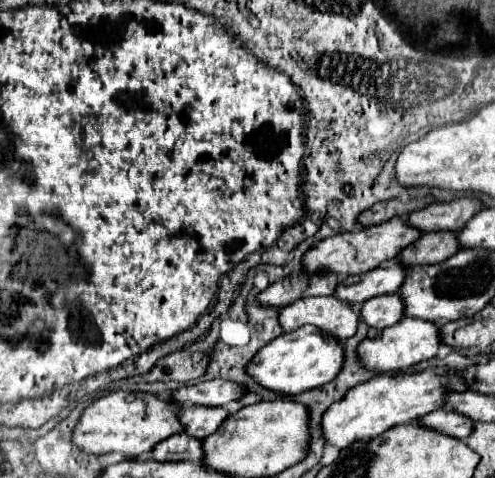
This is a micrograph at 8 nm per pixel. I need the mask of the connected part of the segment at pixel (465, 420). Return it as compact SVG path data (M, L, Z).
M445 407L441 411L433 411L433 415L425 415L425 419L419 419L419 423L457 439L467 439L473 433L473 425L475 425L473 419L457 411L449 411Z

